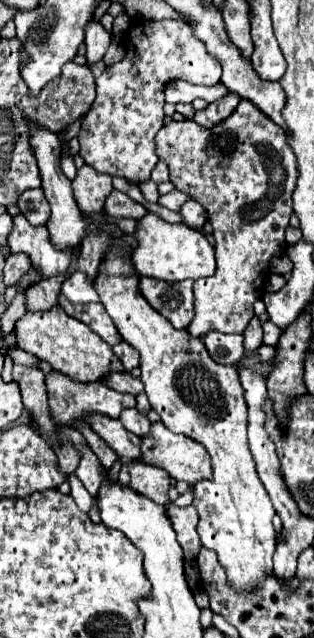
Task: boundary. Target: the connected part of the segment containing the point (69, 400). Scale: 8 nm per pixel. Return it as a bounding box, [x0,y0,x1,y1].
[45,370,135,428]

